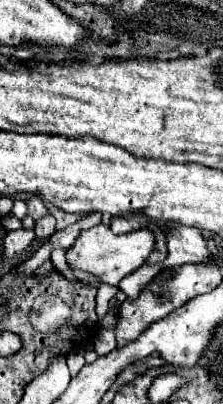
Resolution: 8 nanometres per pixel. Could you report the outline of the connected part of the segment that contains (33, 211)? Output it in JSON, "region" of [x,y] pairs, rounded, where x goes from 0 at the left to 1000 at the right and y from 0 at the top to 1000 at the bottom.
{"region":[[[166,483],[130,488],[121,493],[126,532],[148,542],[175,542],[184,532],[211,532],[215,517],[202,517],[202,507],[184,490]]]}

